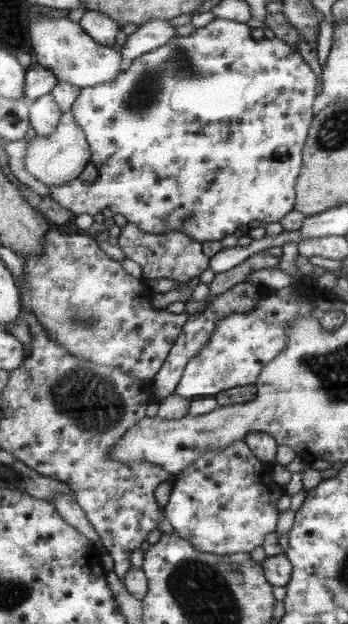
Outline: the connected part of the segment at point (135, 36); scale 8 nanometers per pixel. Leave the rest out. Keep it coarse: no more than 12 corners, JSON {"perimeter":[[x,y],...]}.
{"perimeter":[[147,20],[126,36],[128,63],[178,34],[169,20]]}

